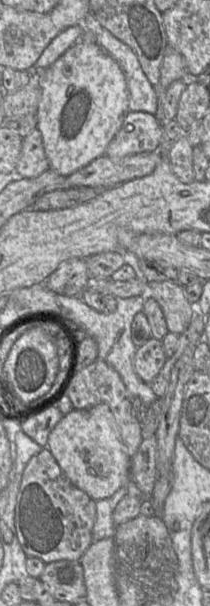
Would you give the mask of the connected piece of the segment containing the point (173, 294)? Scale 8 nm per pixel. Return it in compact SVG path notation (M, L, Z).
M153 281L147 283L146 296L153 297L160 305L168 332L181 334L192 319L192 306L181 284Z

